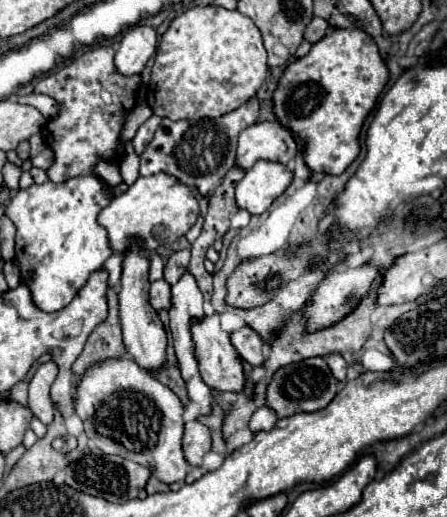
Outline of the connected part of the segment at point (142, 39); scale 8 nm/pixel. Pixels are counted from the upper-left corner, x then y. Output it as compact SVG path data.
M137 24L131 26L119 44L119 50L115 54L115 66L121 74L131 76L139 74L147 60L153 56L157 48L157 32L151 26Z

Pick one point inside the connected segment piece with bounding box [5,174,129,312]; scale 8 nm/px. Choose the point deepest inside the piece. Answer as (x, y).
(58, 237)

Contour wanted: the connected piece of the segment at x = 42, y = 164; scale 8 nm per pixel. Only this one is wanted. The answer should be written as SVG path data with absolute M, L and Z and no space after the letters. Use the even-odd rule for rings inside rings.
M45 148L41 154L37 154L37 156L33 158L33 166L35 166L35 168L47 170L51 164L53 164L53 150L51 150L51 148Z

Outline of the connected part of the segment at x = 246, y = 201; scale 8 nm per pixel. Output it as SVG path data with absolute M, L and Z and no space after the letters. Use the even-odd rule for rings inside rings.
M259 160L237 184L237 206L249 214L263 214L293 180L293 172L285 164Z

